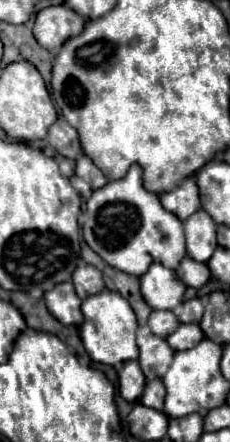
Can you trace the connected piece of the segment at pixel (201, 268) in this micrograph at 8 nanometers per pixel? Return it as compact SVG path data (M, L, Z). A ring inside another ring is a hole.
M185 257L181 261L181 265L177 267L177 275L179 275L179 279L183 279L183 283L187 287L193 287L193 289L203 287L211 277L209 267L205 263L195 263L191 257Z

